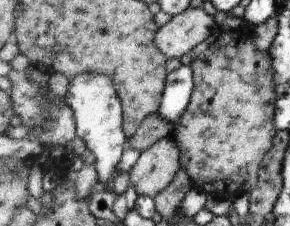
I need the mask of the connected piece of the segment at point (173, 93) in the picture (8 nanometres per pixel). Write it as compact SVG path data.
M191 65L181 66L168 73L159 113L174 127L176 127L176 121L180 120L186 112L194 95L194 89L194 69Z

